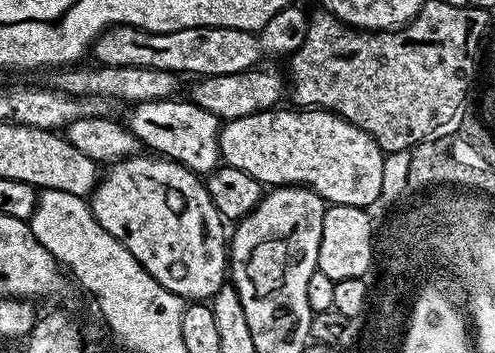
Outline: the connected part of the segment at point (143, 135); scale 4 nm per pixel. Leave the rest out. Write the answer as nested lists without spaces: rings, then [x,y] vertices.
[[[190,99],[167,101],[141,101],[131,106],[132,114],[126,118],[128,130],[140,140],[141,146],[153,154],[185,165],[197,175],[212,173],[221,164],[219,117],[198,107]]]

